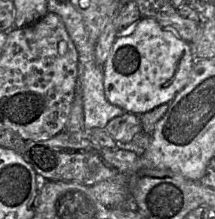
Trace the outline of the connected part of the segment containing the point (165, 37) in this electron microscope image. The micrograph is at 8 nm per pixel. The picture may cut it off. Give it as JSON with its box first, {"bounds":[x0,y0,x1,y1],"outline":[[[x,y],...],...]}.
{"bounds":[103,17,194,115],"outline":[[[141,17],[128,32],[124,33],[115,39],[111,51],[103,64],[103,87],[106,99],[125,112],[136,115],[142,115],[162,104],[169,104],[189,81],[190,72],[194,64],[191,45],[153,18]]]}

